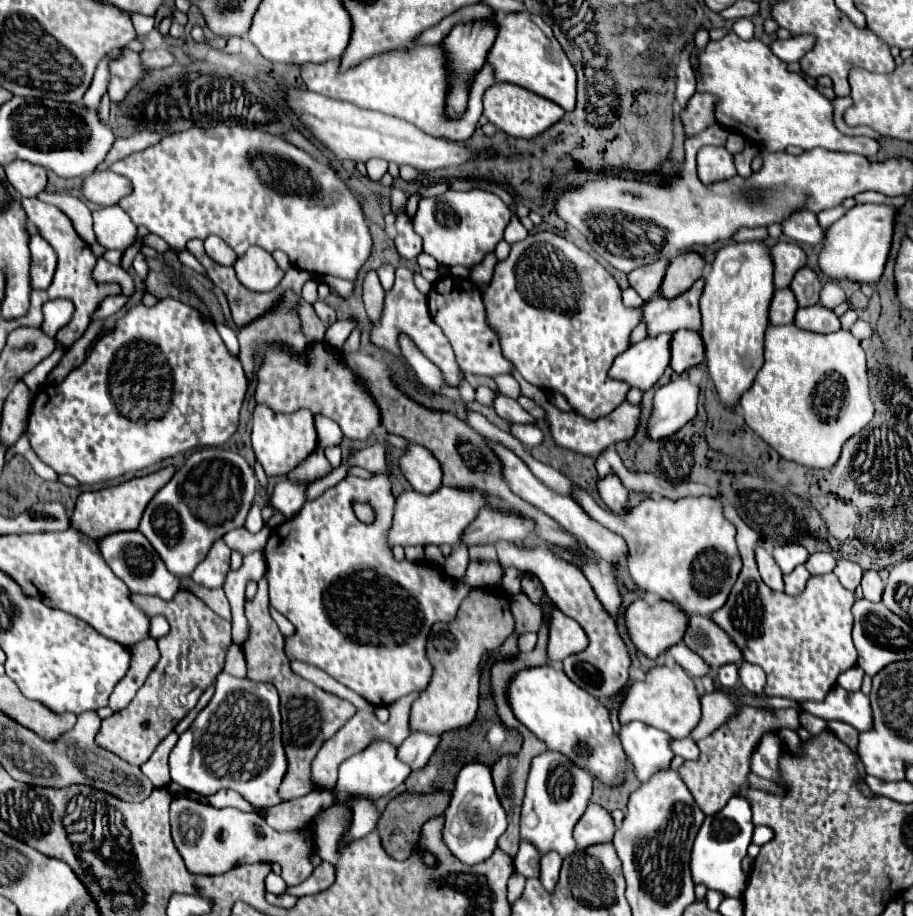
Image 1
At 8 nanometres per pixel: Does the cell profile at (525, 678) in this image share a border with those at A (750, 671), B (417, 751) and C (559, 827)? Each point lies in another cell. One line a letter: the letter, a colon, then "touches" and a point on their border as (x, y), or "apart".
A: apart
B: apart
C: touches (572, 761)

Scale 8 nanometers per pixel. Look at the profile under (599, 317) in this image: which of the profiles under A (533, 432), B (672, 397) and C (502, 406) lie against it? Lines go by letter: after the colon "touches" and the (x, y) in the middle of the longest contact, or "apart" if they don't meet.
A: apart
B: apart
C: apart

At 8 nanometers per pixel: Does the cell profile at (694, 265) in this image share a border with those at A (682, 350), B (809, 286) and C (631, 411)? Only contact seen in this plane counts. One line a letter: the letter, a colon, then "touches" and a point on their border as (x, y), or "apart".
A: apart
B: apart
C: apart

